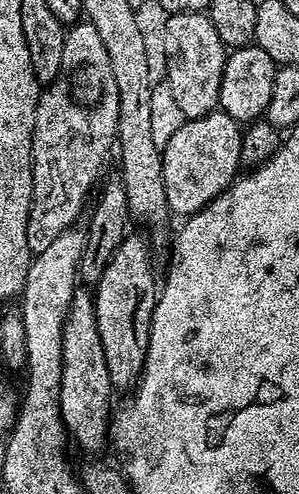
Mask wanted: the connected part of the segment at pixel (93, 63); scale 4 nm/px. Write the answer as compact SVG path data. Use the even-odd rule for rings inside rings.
M73 24L64 34L62 67L58 71L58 79L43 86L34 119L32 202L26 223L26 243L32 248L33 254L46 251L46 247L50 247L50 243L54 243L54 239L58 239L58 235L62 235L64 231L73 228L79 222L76 220L79 219L84 204L86 204L86 209L101 180L100 168L103 167L108 152L111 149L113 152L117 127L118 83L114 83L114 71L110 71L110 55L106 55L106 47L102 44L98 31L94 31L92 25Z

